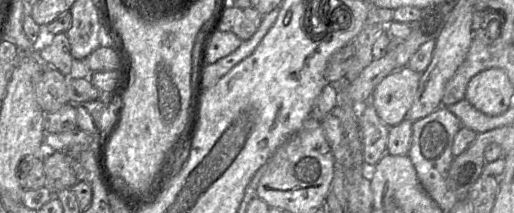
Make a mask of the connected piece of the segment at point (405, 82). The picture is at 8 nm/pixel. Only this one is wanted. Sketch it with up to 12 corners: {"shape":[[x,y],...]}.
{"shape":[[421,74],[387,75],[370,102],[388,127],[411,108]]}

